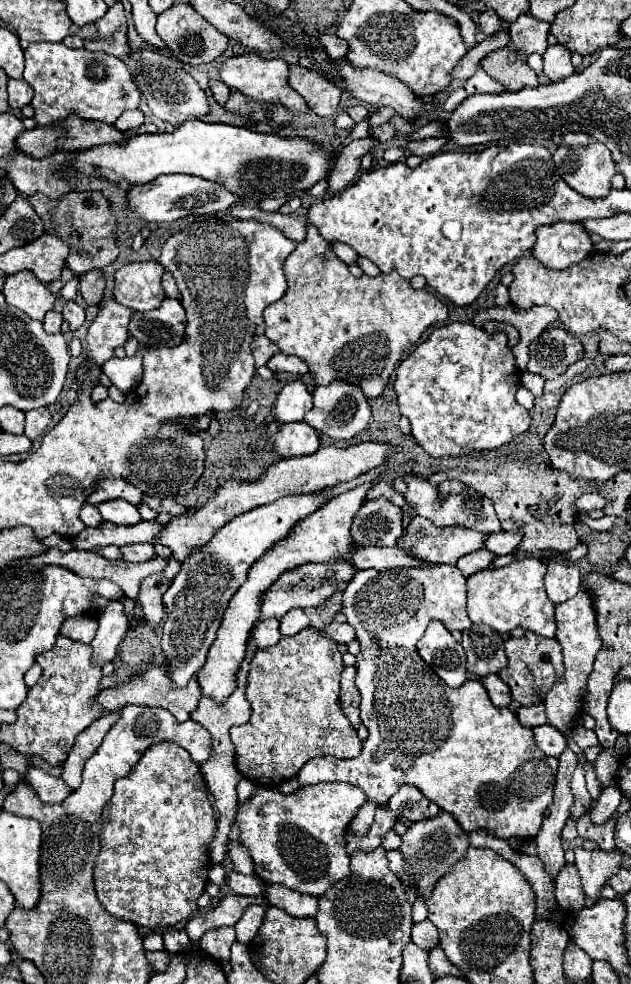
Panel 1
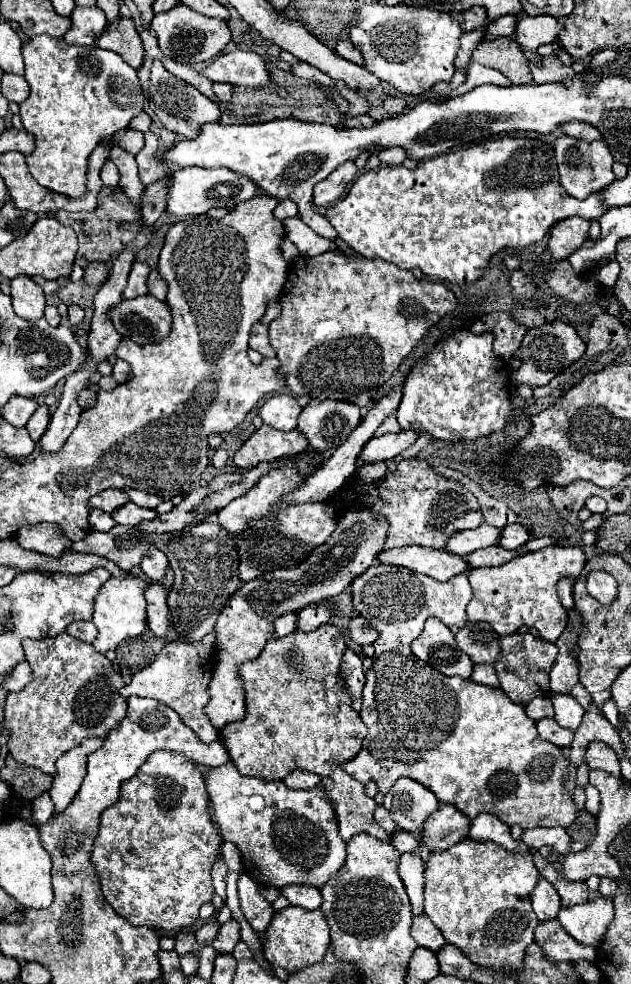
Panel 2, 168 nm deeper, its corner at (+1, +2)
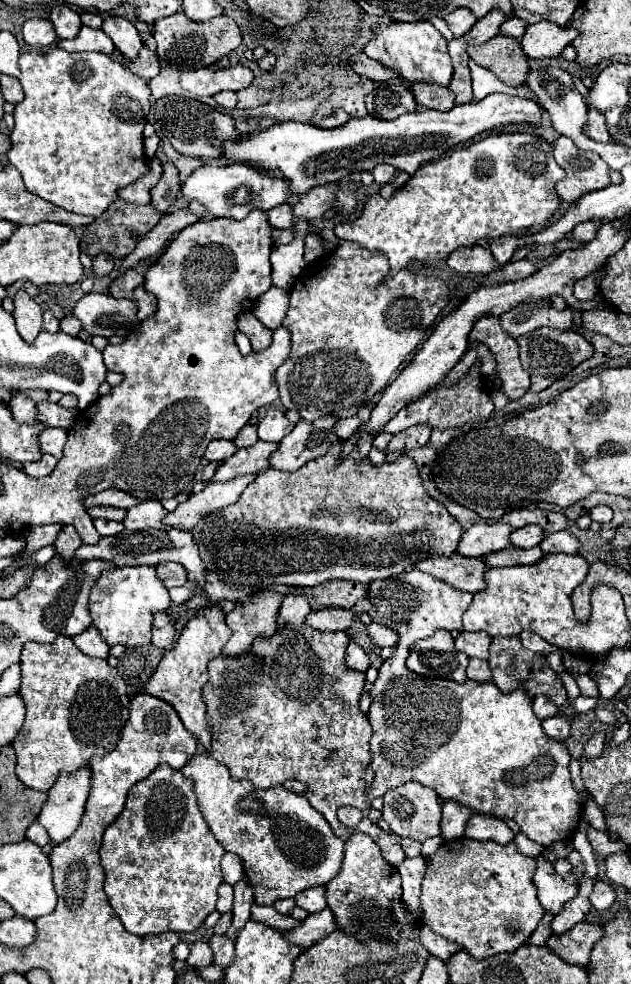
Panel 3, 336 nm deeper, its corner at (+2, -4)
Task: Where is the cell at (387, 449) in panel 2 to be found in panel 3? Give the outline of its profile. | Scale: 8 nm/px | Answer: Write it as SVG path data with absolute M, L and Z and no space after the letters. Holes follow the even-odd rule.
M413 425L397 435L393 435L387 451L395 451L395 449L417 449L417 447L423 447L431 437L431 427L429 425Z

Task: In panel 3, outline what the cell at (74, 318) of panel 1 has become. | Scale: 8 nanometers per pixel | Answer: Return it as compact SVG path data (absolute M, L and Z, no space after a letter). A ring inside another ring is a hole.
M67 315L61 319L61 331L77 337L81 333L81 321L77 321L77 317L73 317L73 315Z

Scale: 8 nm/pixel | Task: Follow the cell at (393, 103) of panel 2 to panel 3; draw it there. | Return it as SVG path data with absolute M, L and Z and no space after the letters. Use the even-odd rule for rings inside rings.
M391 79L387 83L379 83L365 97L365 107L371 117L393 121L403 113L413 113L417 103L411 89L401 79Z

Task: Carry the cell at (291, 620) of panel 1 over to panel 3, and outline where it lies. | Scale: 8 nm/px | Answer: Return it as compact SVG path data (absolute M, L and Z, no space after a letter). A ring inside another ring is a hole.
M319 609L319 611L311 611L307 615L309 625L313 625L313 629L321 629L321 631L347 631L353 625L353 619L357 617L355 609Z

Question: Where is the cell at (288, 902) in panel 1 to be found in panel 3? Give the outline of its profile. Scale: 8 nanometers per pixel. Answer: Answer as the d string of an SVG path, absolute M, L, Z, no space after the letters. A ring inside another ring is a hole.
M313 887L313 889L305 889L305 893L299 893L295 897L297 905L303 907L305 911L309 913L317 913L317 911L323 911L327 907L327 901L325 901L325 887Z

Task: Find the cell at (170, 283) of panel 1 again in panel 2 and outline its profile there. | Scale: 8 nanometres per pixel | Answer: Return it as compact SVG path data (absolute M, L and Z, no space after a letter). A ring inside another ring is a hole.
M158 271L150 273L150 277L148 277L148 289L150 289L150 295L154 295L160 301L166 301L168 283L166 283L166 279L162 279L162 275Z

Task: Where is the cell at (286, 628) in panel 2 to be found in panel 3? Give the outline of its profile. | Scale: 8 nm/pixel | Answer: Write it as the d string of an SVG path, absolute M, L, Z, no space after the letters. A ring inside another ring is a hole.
M299 587L291 589L285 595L285 599L281 603L281 609L279 609L285 625L301 625L301 621L305 621L305 617L309 615L309 611L311 611L309 599L305 597L303 589L299 589Z

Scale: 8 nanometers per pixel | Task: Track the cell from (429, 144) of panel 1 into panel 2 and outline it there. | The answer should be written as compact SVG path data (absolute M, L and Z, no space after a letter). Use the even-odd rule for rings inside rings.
M390 147L390 149L384 149L378 153L380 155L380 161L382 165L400 165L408 155L402 147Z

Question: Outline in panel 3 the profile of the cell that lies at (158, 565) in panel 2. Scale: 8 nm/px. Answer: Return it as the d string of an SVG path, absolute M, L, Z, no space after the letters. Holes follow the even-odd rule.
M159 563L157 565L157 573L161 575L161 581L165 587L181 587L187 583L187 571L183 565L179 563Z

